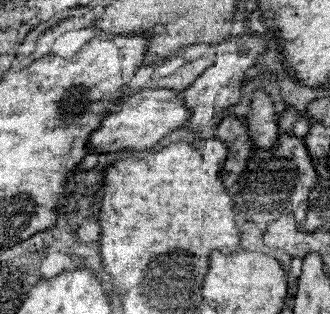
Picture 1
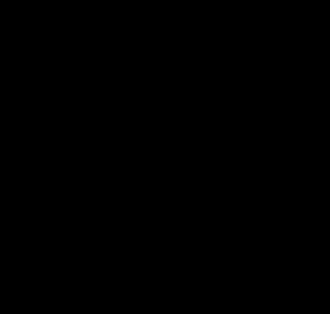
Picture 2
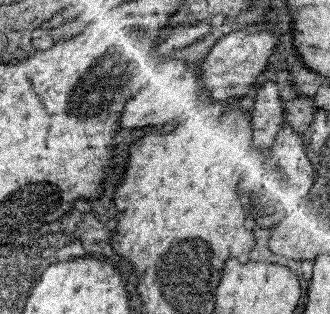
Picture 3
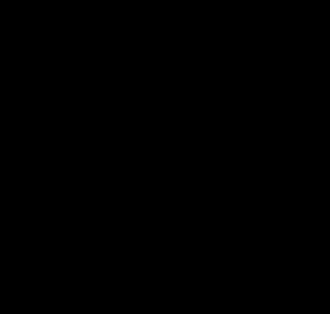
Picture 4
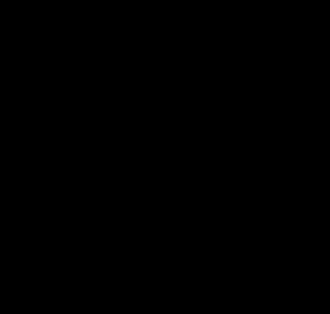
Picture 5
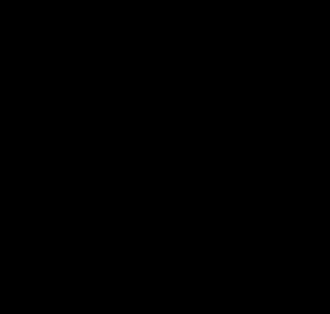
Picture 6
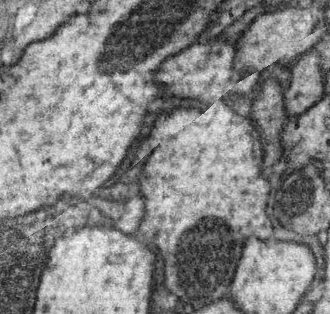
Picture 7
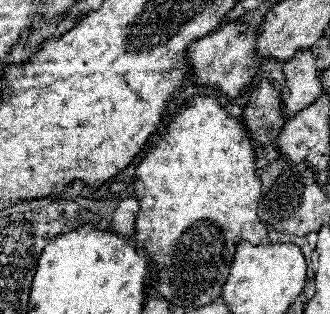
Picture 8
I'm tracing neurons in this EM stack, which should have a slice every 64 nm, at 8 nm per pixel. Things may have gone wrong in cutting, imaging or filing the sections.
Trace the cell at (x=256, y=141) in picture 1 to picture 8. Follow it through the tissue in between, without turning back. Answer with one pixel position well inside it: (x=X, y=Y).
(x=303, y=87)

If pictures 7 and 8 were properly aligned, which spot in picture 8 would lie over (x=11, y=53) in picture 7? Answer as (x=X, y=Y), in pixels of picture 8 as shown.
(x=22, y=47)

